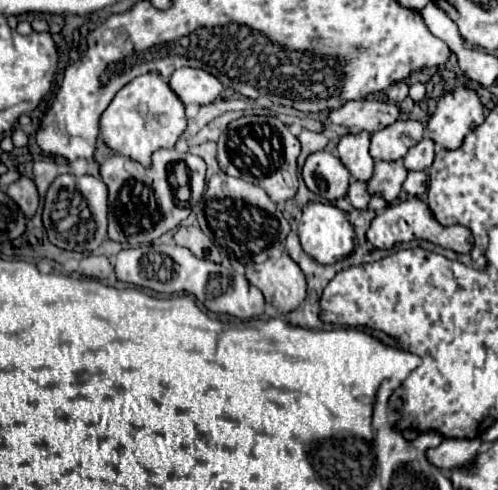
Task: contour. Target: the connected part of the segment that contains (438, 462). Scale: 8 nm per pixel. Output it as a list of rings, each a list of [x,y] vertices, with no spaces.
[[[445,439],[437,449],[427,449],[425,455],[429,457],[429,463],[447,473],[453,467],[473,461],[479,445],[479,439]]]

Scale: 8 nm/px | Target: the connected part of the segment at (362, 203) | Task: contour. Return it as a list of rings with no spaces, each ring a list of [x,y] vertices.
[[[351,179],[351,183],[349,183],[349,193],[347,193],[347,195],[349,195],[351,205],[353,205],[355,209],[367,209],[371,195],[367,193],[367,185],[365,185],[365,183]]]

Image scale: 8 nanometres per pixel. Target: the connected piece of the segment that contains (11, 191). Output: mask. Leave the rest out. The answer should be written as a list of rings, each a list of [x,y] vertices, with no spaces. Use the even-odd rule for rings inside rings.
[[[19,177],[15,183],[9,185],[7,195],[13,197],[13,201],[21,207],[21,211],[25,213],[27,219],[31,219],[35,215],[37,205],[39,205],[39,195],[37,195],[37,187],[35,187],[33,179]]]

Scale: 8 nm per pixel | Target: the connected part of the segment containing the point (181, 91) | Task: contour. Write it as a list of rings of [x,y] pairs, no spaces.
[[[191,67],[177,69],[169,79],[169,87],[185,105],[207,105],[223,93],[223,85],[211,73]]]

